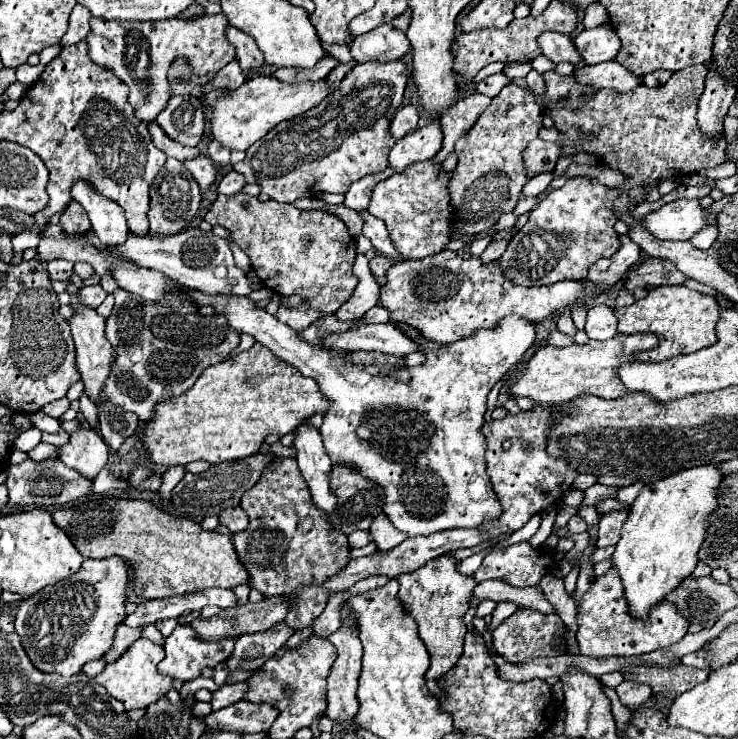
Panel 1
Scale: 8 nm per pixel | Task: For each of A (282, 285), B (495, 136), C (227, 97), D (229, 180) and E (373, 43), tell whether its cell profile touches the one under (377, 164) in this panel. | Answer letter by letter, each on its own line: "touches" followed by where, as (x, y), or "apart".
A: touches (280, 202)
B: apart
C: touches (293, 117)
D: touches (241, 174)
E: touches (380, 62)

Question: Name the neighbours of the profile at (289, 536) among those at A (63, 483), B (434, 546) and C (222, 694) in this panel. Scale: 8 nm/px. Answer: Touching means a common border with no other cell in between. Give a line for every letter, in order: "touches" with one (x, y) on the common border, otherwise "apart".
A: apart
B: touches (332, 576)
C: apart

